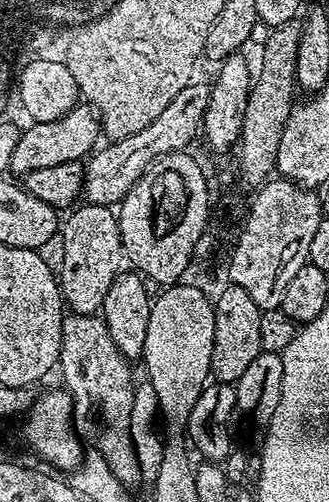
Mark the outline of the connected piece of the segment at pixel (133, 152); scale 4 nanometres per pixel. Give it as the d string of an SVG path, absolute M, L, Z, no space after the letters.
M193 81L173 101L169 101L159 116L141 133L133 133L124 139L116 139L108 142L108 147L100 146L86 160L83 168L83 194L82 198L87 203L96 203L102 207L114 208L122 203L124 197L133 189L133 185L153 166L161 157L172 155L178 151L187 151L190 143L194 141L195 135L200 134L205 117L205 109L209 105L211 96L210 86L205 82Z

